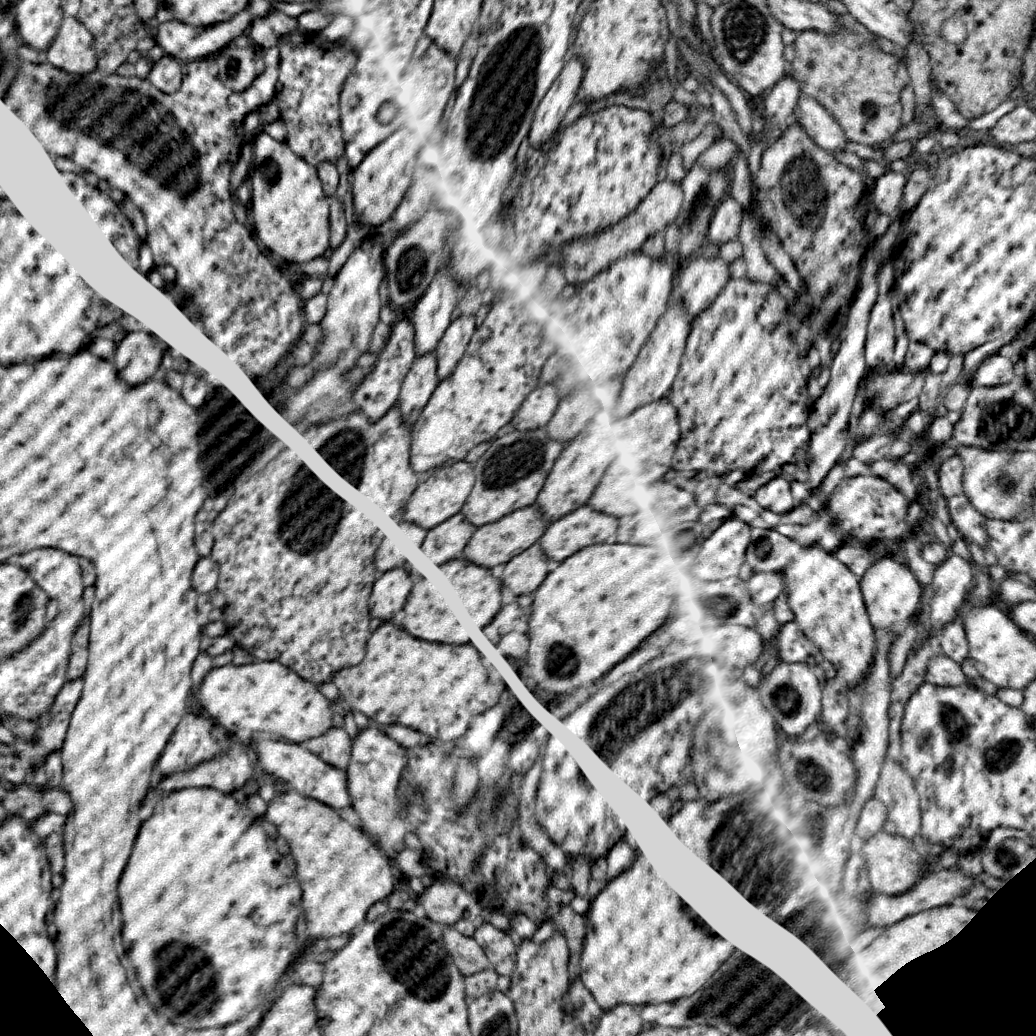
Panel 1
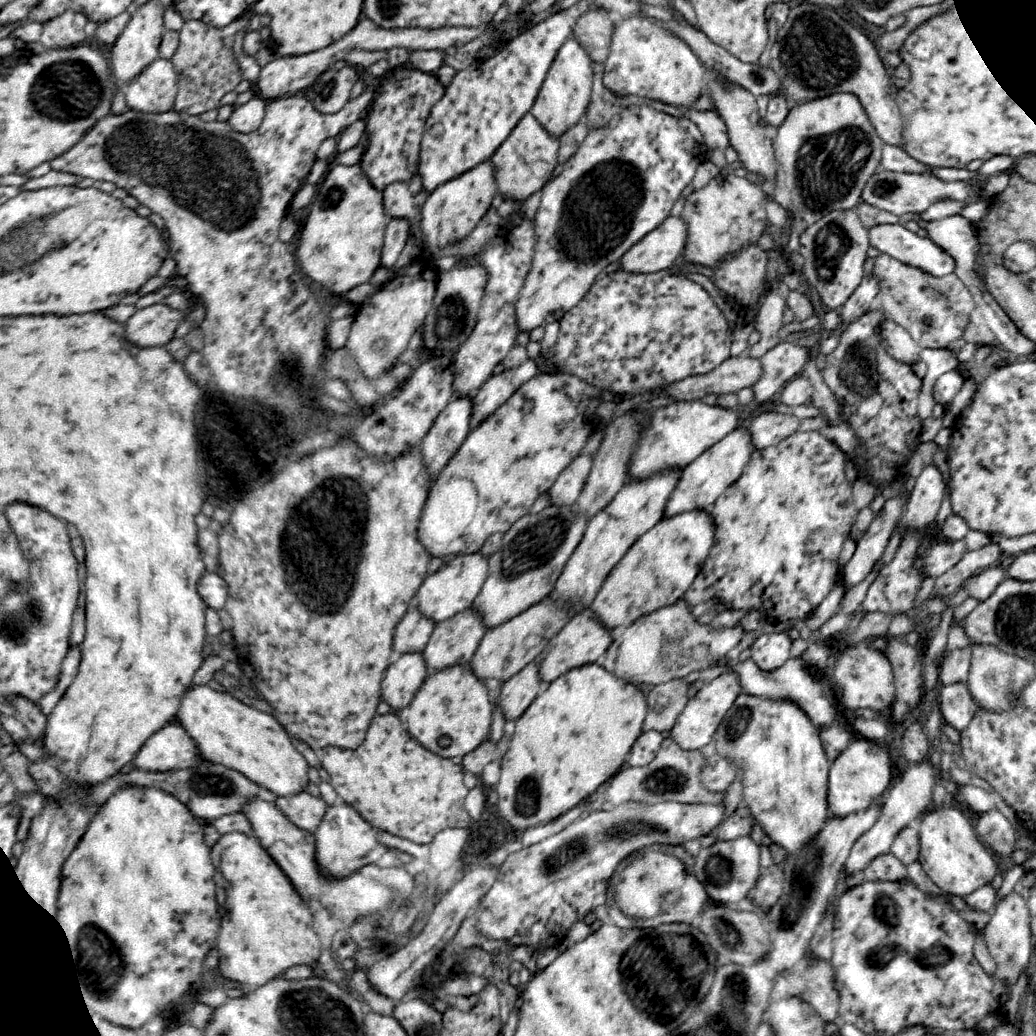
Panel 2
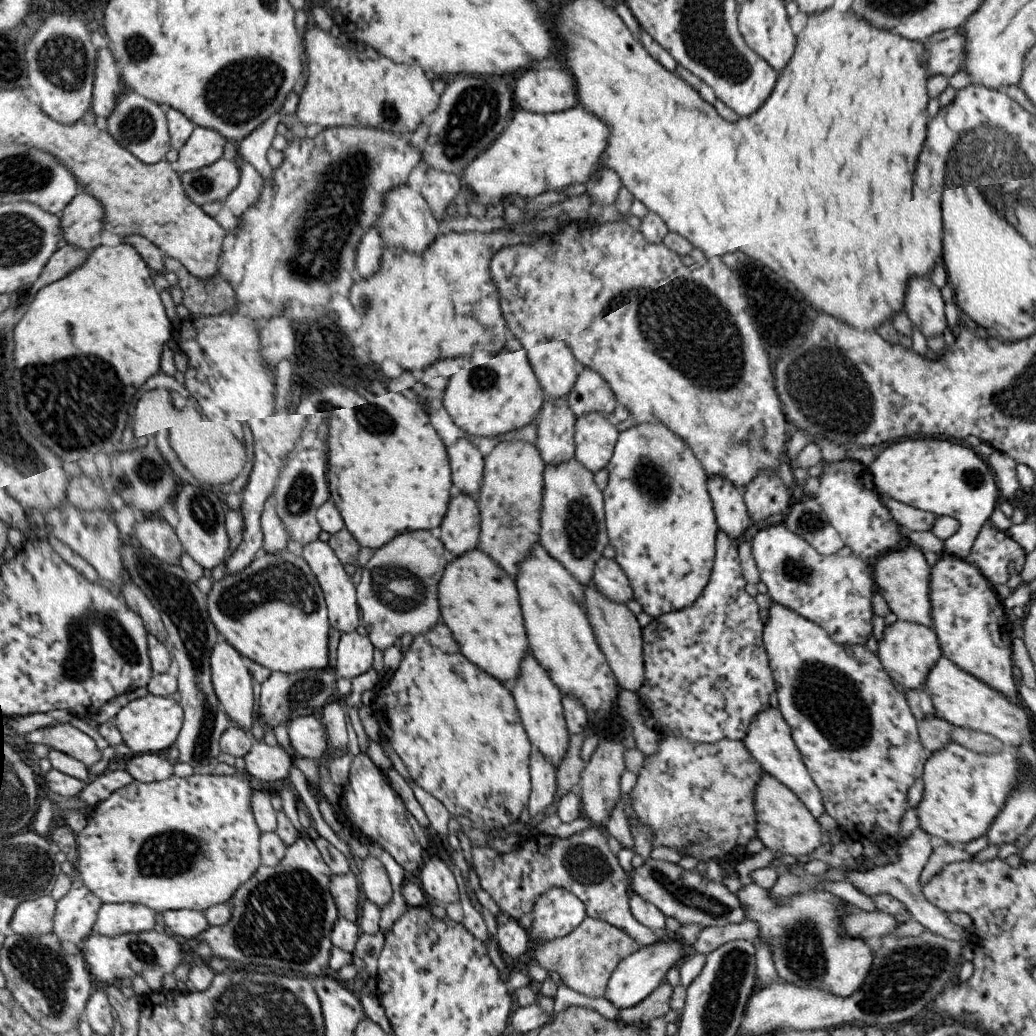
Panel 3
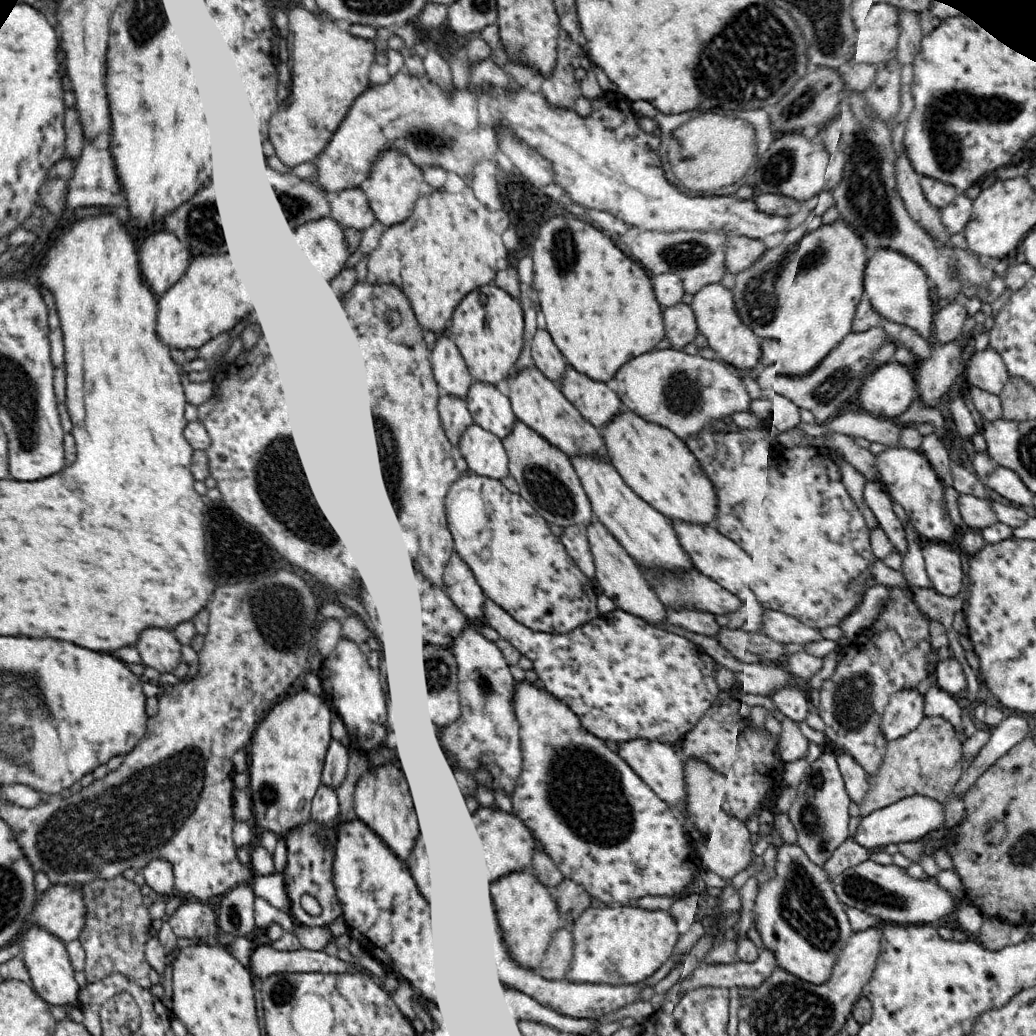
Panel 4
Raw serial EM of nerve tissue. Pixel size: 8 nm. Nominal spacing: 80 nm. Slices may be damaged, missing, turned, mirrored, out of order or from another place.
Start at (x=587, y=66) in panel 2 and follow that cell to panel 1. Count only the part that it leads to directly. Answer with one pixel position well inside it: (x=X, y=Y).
(x=457, y=9)

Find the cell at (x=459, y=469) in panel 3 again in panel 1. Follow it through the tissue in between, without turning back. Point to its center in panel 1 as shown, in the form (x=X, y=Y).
(x=525, y=570)

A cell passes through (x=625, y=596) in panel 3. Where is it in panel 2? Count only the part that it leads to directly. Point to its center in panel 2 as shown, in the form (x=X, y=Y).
(x=572, y=481)

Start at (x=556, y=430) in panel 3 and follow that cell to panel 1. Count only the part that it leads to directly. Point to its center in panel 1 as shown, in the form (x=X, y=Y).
(x=446, y=540)

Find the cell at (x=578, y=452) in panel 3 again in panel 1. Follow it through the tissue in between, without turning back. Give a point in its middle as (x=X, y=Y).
(x=440, y=497)

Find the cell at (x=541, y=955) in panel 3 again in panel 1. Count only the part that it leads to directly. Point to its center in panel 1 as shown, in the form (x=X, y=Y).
(x=848, y=74)

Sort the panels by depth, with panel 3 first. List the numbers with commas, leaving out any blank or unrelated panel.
3, 4, 2, 1

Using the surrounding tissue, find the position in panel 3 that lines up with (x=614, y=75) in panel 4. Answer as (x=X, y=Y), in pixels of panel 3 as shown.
(x=156, y=311)

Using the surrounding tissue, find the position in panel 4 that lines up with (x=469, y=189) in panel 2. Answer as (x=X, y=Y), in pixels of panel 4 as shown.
(x=388, y=817)

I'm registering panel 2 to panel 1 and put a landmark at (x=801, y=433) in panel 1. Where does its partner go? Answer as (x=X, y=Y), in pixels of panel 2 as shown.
(x=820, y=583)

